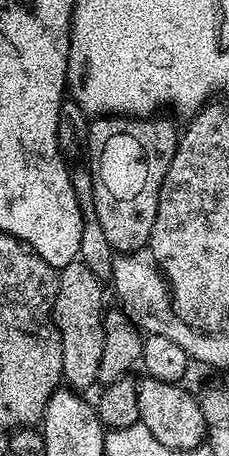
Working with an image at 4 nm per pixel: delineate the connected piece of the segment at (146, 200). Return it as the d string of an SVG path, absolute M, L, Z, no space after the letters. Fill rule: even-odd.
M164 114L151 118L101 116L89 123L86 167L94 182L95 215L106 230L106 242L110 242L113 253L140 254L149 247L158 194L177 143L178 128Z

